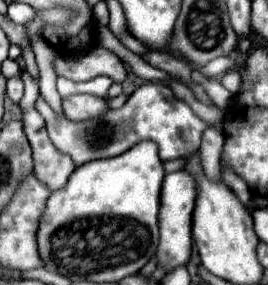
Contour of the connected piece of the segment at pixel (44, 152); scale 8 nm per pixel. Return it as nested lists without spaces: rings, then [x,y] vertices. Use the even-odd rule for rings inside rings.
[[[23,70],[23,82],[25,82],[25,96],[19,102],[19,106],[23,110],[23,130],[33,148],[35,176],[51,192],[55,192],[67,184],[69,176],[75,170],[75,164],[71,164],[67,154],[59,154],[59,150],[51,144],[45,130],[45,120],[33,106],[39,94],[39,86],[27,70]]]

